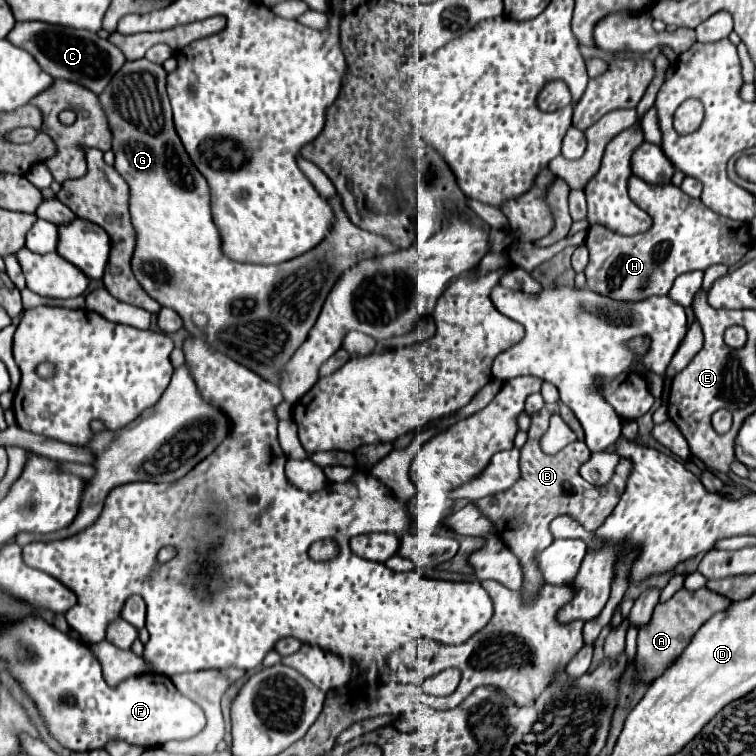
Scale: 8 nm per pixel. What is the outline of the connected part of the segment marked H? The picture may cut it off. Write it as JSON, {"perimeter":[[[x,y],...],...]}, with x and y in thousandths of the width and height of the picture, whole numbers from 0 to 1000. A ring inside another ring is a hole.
{"perimeter":[[[836,231],[831,237],[831,250],[833,250],[833,263],[862,287],[862,300],[852,311],[836,311],[836,313],[820,313],[807,303],[786,300],[786,298],[778,303],[775,327],[780,332],[780,348],[772,361],[778,366],[778,382],[788,388],[799,388],[804,393],[815,393],[825,398],[847,398],[852,393],[862,393],[870,388],[884,388],[897,364],[918,356],[931,358],[944,348],[955,348],[960,353],[974,351],[997,327],[992,313],[992,300],[984,292],[971,292],[944,282],[926,263],[915,263],[905,253],[899,253],[899,247],[860,245],[847,234]]]}

